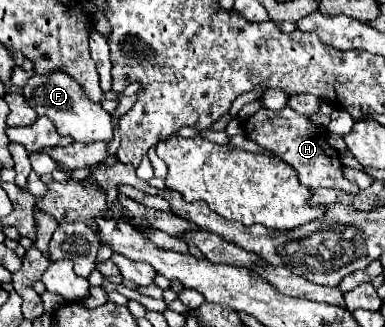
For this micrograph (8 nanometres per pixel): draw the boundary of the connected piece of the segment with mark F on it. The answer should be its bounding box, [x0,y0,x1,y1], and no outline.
[23,73,113,143]

